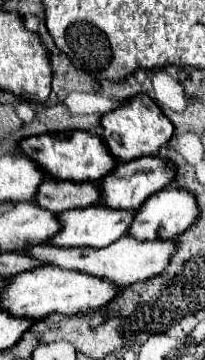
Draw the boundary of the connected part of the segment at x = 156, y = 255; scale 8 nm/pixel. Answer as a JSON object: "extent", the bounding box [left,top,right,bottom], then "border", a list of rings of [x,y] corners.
{"extent":[34,237,178,287],"border":[[[122,237],[114,245],[102,249],[64,249],[52,245],[36,245],[34,255],[42,257],[42,261],[64,267],[64,269],[82,269],[86,273],[98,273],[98,277],[110,277],[116,285],[128,287],[138,281],[152,279],[166,271],[170,257],[178,245],[178,239],[156,239],[156,241],[138,241],[134,237]]]}

